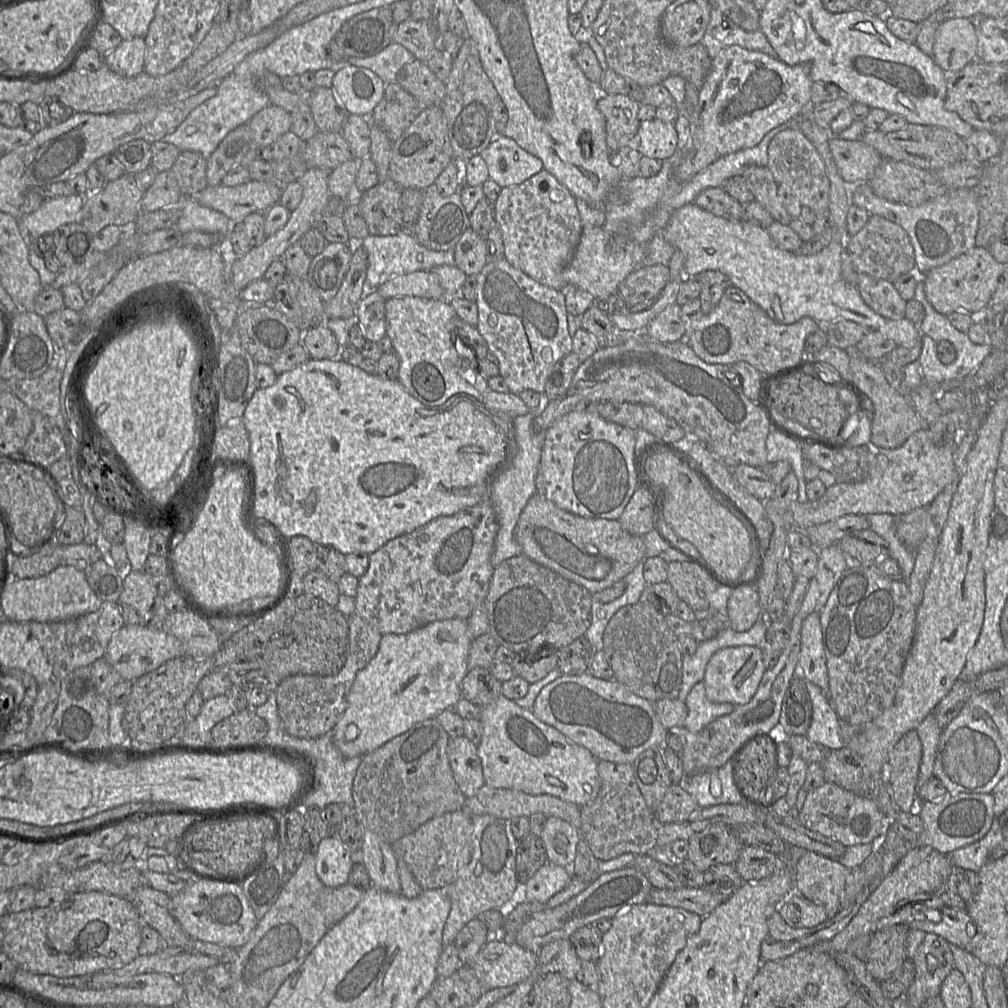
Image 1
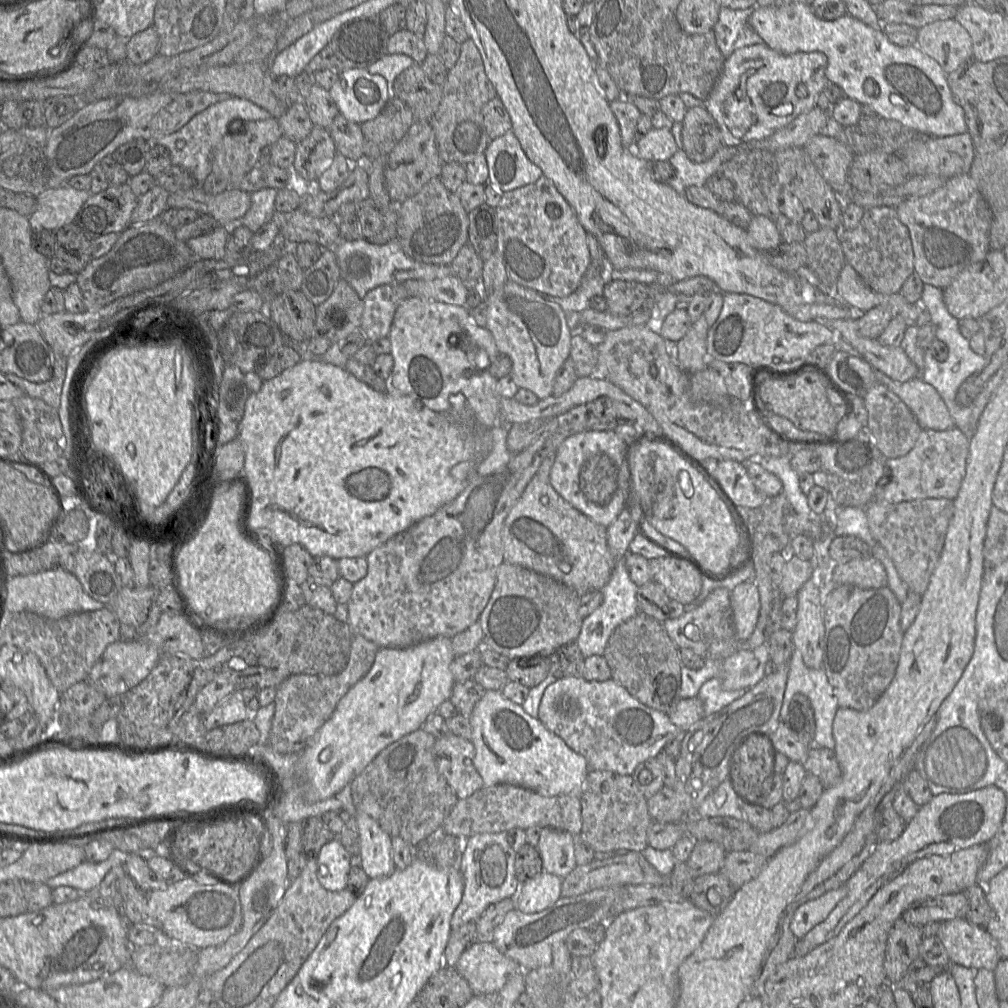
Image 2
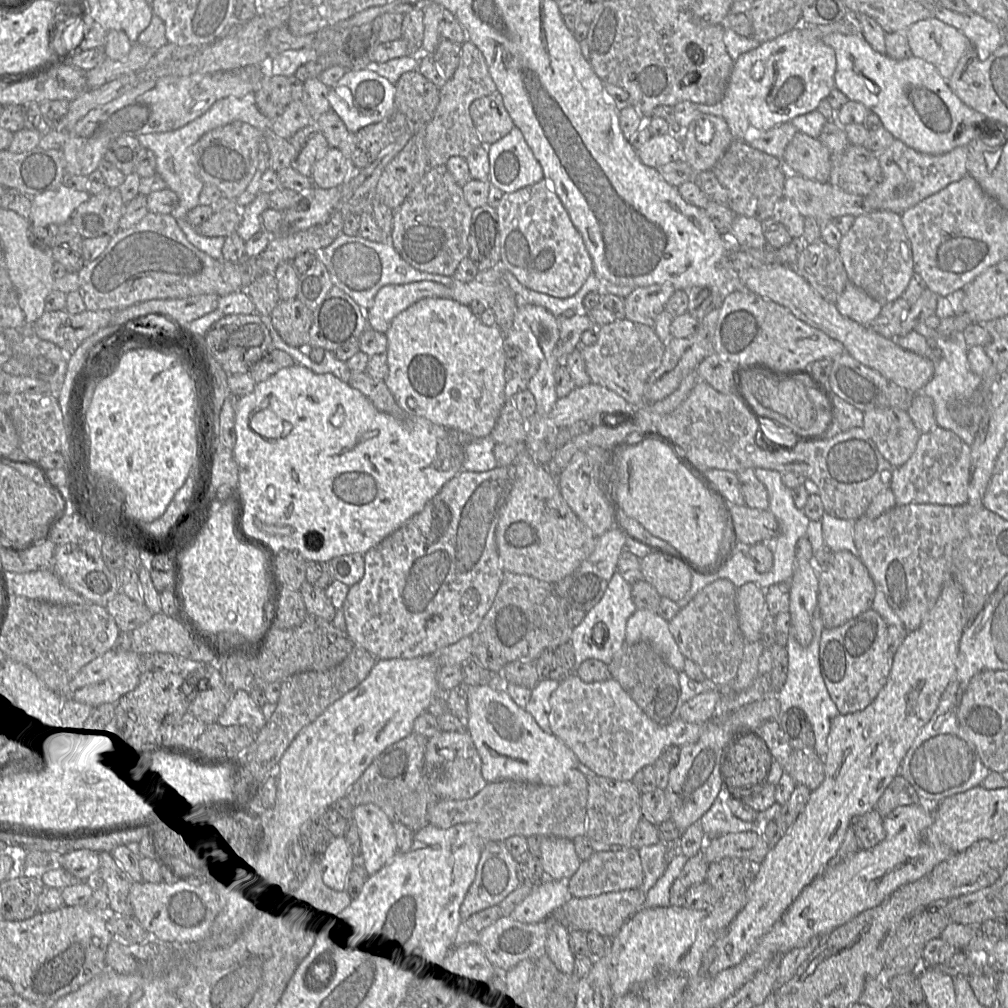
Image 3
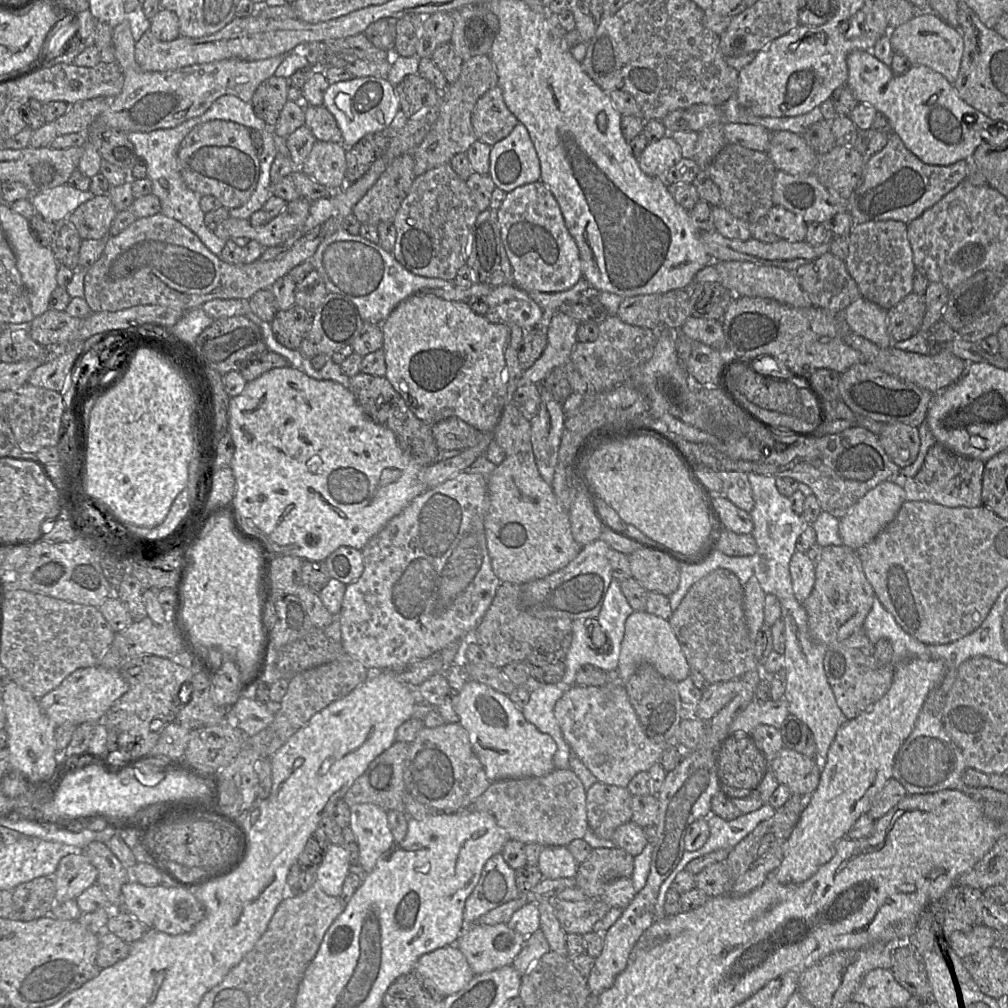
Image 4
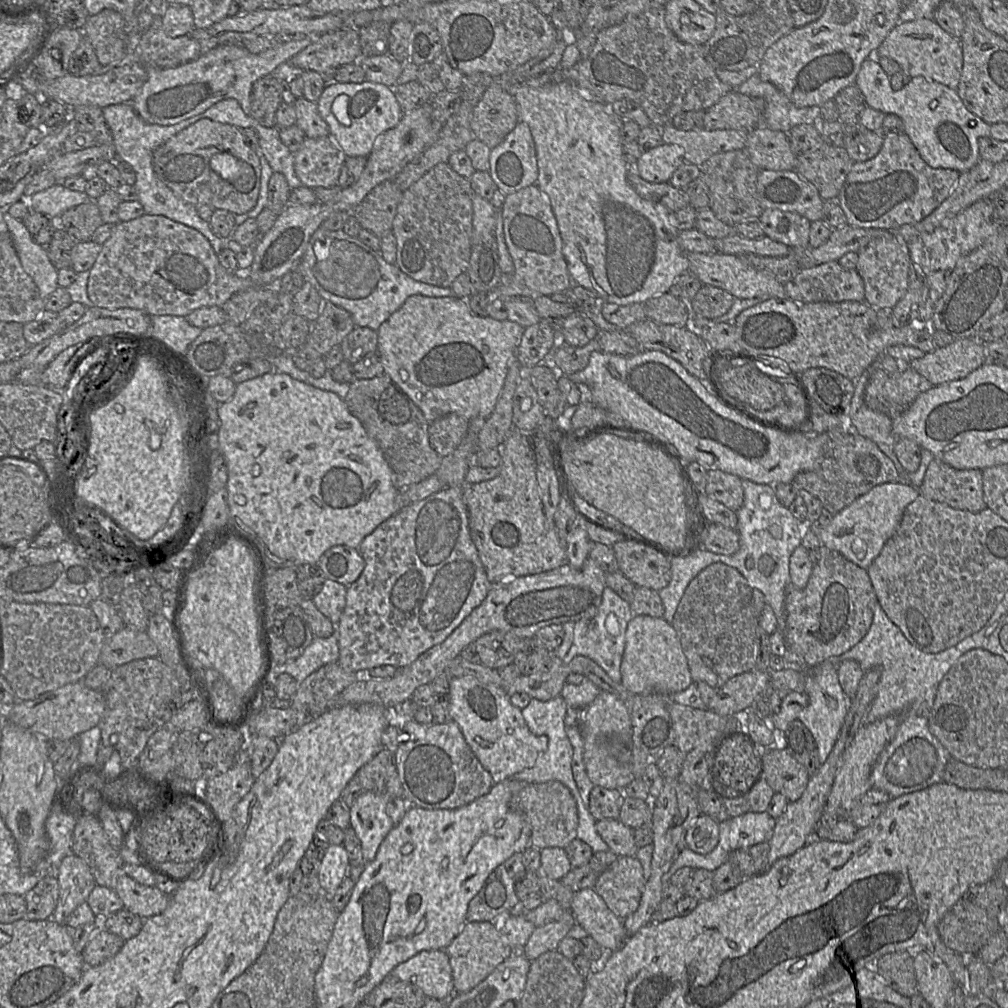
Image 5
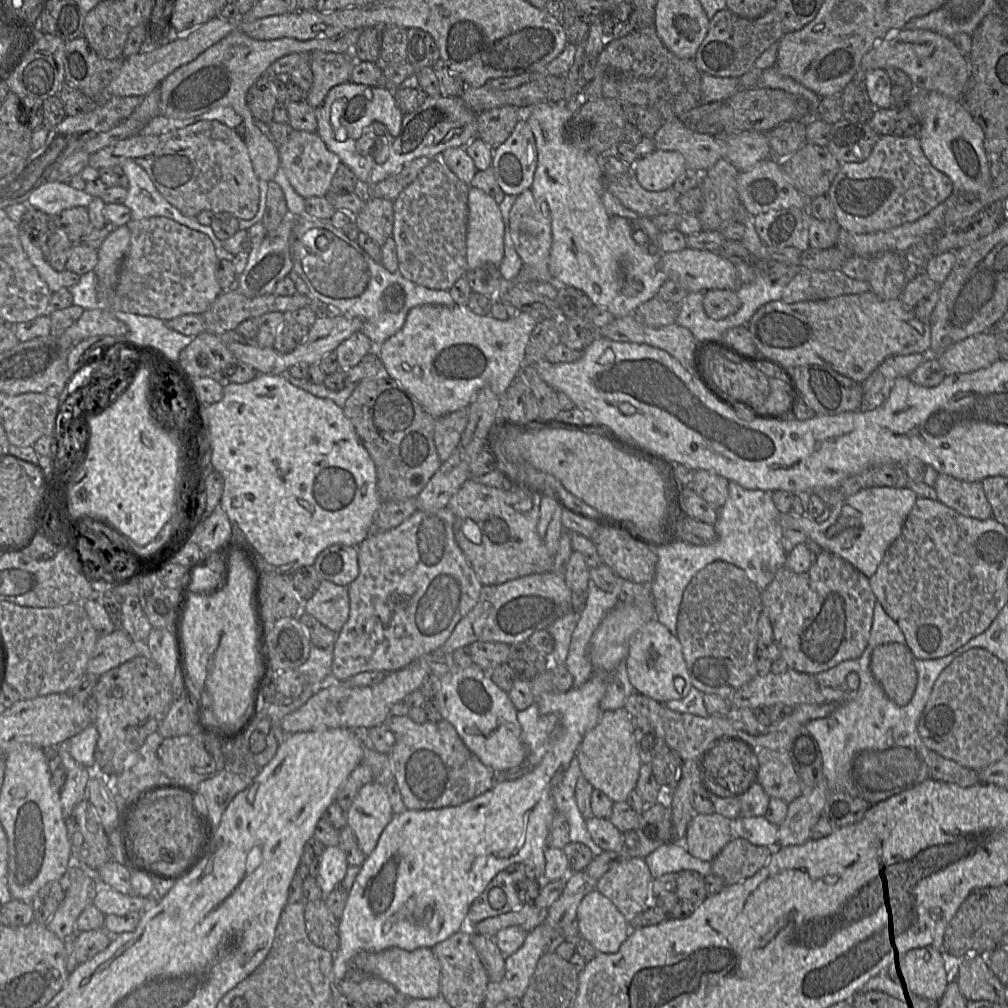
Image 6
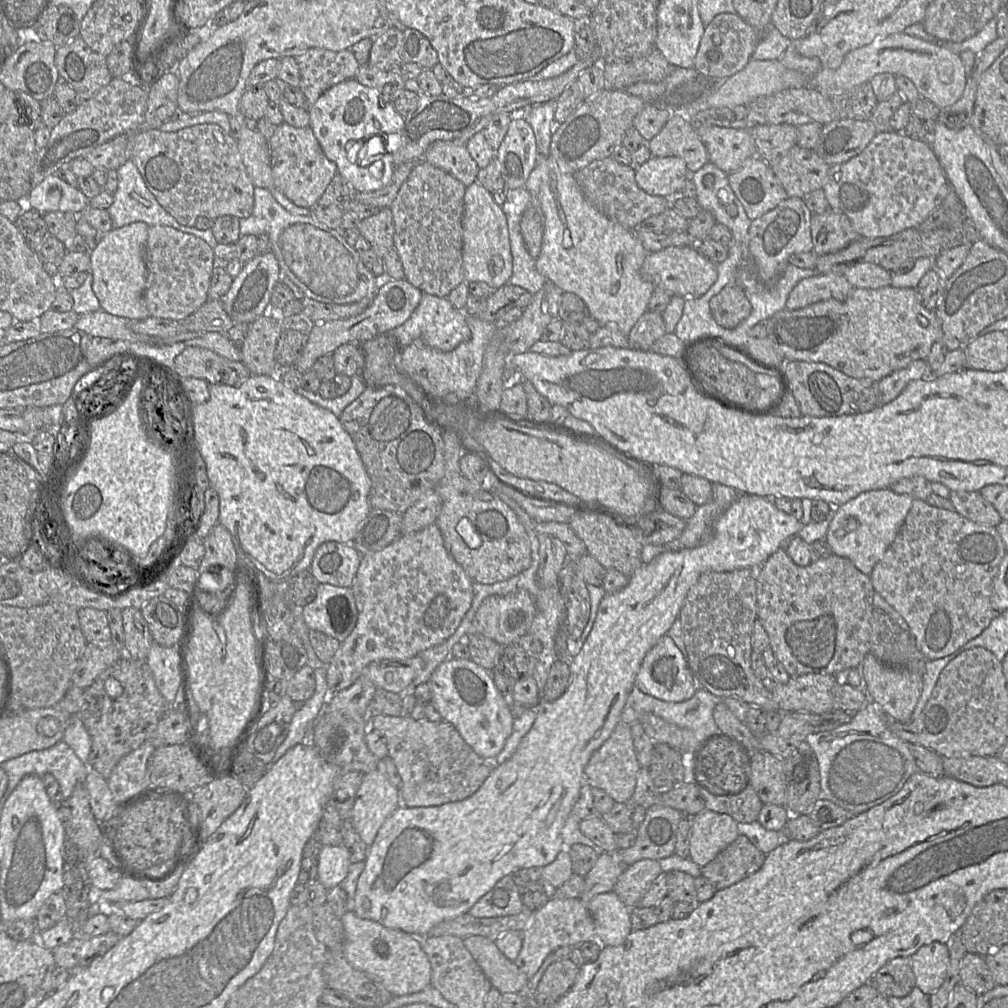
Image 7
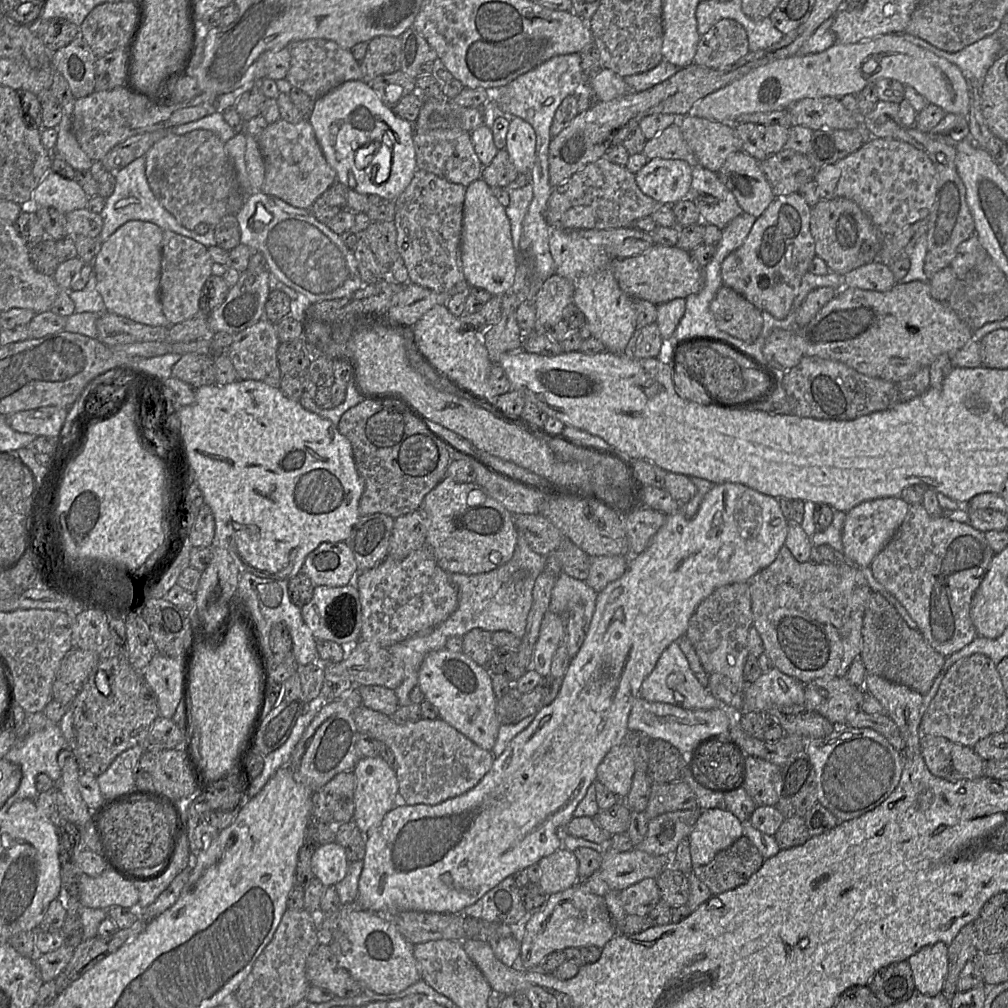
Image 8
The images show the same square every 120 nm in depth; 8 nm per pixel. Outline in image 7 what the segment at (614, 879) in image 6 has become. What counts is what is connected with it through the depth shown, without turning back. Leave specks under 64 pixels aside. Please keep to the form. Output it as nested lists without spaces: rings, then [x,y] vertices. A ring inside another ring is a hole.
[[[642,859],[623,871],[612,891],[628,908],[634,908],[661,873],[658,860]]]

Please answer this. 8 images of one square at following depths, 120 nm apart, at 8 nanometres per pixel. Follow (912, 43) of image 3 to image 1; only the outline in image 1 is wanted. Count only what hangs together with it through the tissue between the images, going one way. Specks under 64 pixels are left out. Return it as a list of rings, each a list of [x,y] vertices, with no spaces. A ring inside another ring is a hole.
[[[948,19],[936,31],[932,58],[946,73],[957,72],[977,59],[977,46],[973,19]]]

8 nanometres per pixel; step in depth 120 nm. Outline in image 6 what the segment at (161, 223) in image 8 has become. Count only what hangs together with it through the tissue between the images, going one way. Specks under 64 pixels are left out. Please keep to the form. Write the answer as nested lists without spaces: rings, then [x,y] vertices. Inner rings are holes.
[[[124,162],[120,166],[129,180],[128,194],[123,204],[130,209],[132,220],[161,216],[207,234],[214,233],[210,226],[200,224],[196,217],[183,215],[170,204],[140,165],[135,162]]]

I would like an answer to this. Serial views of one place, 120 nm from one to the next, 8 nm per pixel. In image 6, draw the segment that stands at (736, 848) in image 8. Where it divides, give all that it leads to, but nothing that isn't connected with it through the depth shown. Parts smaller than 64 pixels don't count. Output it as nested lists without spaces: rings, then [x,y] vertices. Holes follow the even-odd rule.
[[[743,838],[730,840],[711,861],[711,873],[719,876],[726,885],[741,882],[766,865],[772,850]]]

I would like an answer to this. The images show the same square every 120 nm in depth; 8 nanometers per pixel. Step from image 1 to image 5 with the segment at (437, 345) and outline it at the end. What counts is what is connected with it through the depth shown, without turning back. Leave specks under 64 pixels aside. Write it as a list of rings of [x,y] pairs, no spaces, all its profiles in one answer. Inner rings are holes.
[[[409,296],[377,330],[377,352],[384,374],[388,375],[421,410],[429,422],[448,414],[457,414],[468,421],[487,419],[499,398],[508,371],[508,360],[516,354],[525,328],[509,320],[498,321],[471,312],[467,299],[457,296]]]

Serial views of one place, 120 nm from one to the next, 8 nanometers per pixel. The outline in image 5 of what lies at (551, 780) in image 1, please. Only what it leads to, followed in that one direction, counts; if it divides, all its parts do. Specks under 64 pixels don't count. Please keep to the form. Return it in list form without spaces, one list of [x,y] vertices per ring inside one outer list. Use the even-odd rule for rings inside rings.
[[[472,676],[452,677],[448,697],[452,720],[461,728],[466,742],[491,774],[494,784],[531,768],[547,749],[548,738],[530,731],[521,709],[510,702],[510,695],[503,688],[482,683]]]

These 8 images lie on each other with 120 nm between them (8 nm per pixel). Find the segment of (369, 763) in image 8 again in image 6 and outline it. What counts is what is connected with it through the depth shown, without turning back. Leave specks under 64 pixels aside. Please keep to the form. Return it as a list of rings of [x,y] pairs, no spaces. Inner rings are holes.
[[[372,781],[364,785],[347,811],[347,825],[355,833],[359,846],[368,856],[393,818],[386,786]]]

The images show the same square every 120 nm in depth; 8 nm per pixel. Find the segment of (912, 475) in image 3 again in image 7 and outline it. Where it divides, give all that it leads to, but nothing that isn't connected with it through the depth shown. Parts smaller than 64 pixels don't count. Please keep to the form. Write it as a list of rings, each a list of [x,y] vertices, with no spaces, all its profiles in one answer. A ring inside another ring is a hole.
[[[951,491],[948,499],[957,513],[972,522],[995,527],[1002,521],[994,506],[978,491]]]

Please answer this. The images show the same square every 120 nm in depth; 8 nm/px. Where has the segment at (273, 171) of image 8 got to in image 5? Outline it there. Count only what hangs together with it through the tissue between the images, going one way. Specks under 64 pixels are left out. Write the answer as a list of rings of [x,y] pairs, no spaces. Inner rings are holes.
[[[331,136],[306,137],[293,154],[294,170],[302,184],[308,188],[331,188],[338,185],[346,155]]]

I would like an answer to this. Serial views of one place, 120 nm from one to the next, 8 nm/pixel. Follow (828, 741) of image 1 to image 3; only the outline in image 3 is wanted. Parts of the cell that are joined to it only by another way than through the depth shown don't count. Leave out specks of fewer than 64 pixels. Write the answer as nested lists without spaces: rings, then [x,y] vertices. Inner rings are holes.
[[[818,608],[814,611],[814,614],[812,616],[812,628],[813,628],[813,639],[810,645],[808,647],[802,647],[797,642],[794,635],[791,634],[791,627],[790,627],[790,634],[788,636],[788,641],[786,646],[787,653],[788,653],[787,678],[782,689],[778,691],[776,695],[780,703],[780,714],[782,714],[782,712],[785,712],[787,709],[791,707],[798,707],[805,712],[805,714],[809,719],[809,722],[812,725],[812,729],[815,735],[814,750],[819,756],[825,757],[828,749],[827,738],[830,732],[831,722],[839,714],[839,711],[828,693],[828,690],[826,688],[820,670],[820,640],[821,640],[822,631],[824,629],[824,625]]]

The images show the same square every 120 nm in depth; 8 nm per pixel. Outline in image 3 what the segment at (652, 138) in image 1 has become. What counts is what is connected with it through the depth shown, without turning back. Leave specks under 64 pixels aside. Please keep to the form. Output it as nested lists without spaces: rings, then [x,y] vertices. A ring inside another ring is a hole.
[[[679,133],[651,136],[638,150],[643,164],[658,169],[659,167],[678,160],[681,157],[681,139]]]

